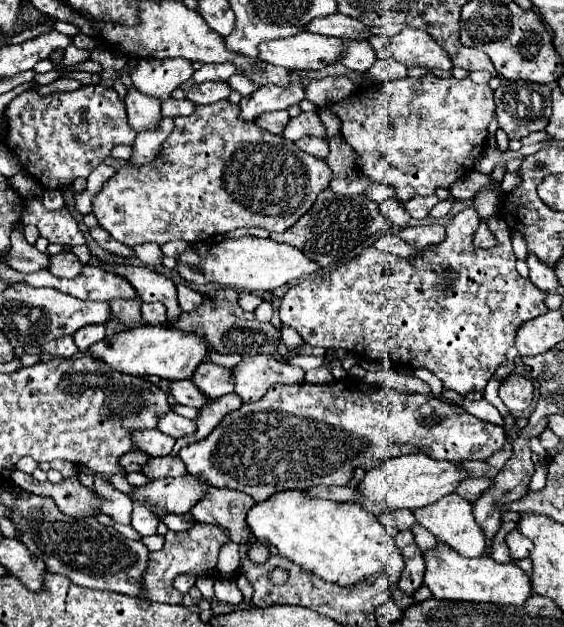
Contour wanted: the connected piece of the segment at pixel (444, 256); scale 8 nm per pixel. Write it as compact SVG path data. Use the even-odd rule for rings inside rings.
M466 207L448 221L446 239L440 245L422 251L422 257L418 259L402 259L368 247L328 273L306 277L282 297L280 321L294 327L300 337L314 347L342 347L350 355L358 355L358 359L370 359L382 365L392 363L398 369L424 367L432 371L446 389L454 389L460 395L484 391L498 365L506 361L506 351L514 345L518 327L548 309L544 307L546 293L516 271L516 255L510 239L498 239L490 249L472 245L480 221L482 217L478 211Z

